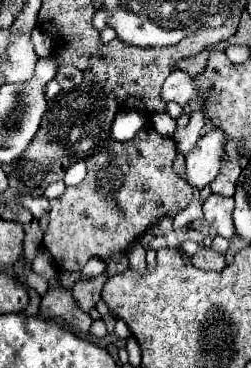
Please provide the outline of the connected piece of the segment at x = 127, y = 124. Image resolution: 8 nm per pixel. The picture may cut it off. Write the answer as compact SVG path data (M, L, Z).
M131 110L131 112L121 112L115 116L115 122L113 122L113 140L119 140L119 142L127 142L129 138L133 138L145 124L145 116L137 110Z

